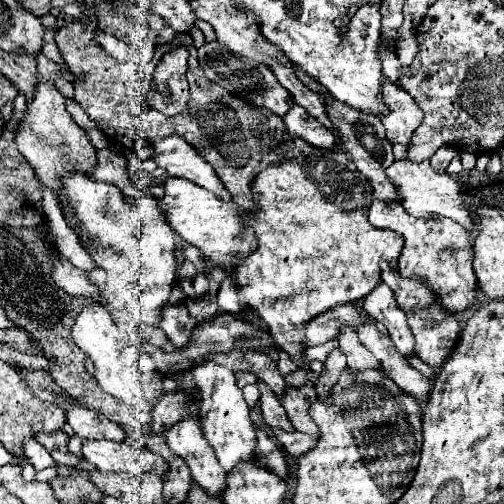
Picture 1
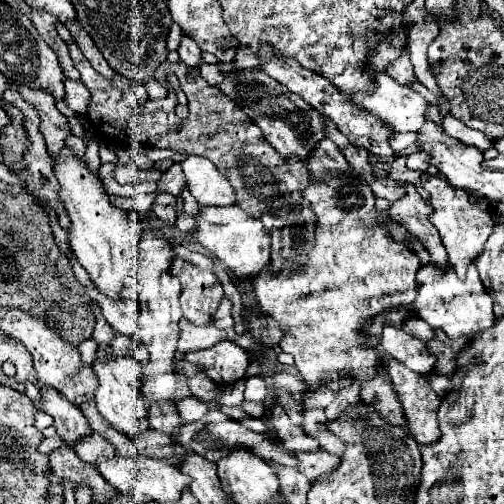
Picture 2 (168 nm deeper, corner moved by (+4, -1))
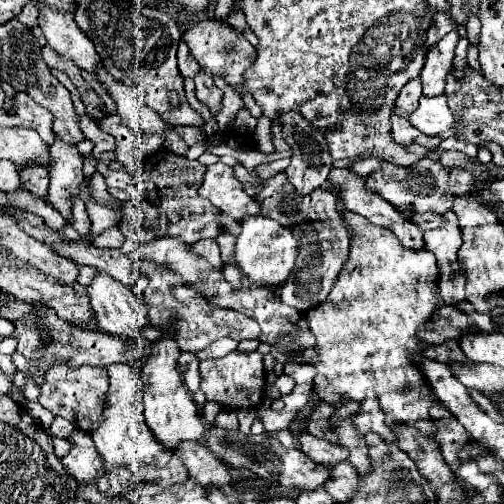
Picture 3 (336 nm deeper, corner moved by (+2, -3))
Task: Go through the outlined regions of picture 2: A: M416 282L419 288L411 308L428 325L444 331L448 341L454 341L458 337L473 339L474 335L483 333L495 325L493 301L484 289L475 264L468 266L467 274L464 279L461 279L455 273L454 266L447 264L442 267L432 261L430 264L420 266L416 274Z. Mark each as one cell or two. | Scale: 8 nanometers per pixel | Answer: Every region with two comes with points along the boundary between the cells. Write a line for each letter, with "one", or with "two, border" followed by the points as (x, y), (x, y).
A: one

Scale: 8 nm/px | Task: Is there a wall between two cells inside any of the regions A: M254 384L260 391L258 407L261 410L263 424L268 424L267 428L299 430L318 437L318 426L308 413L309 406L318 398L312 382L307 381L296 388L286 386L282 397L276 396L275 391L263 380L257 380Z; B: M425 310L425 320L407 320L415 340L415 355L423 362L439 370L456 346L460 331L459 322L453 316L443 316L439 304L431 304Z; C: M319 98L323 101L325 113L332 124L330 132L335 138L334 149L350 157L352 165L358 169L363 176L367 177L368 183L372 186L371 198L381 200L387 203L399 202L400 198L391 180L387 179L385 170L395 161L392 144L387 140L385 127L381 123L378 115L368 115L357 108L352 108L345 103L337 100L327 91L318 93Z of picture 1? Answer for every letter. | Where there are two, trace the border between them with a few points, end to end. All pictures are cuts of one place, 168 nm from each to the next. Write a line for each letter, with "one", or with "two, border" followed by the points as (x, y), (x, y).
A: two, border (280, 397), (279, 403), (285, 410), (294, 429)
B: one
C: one

